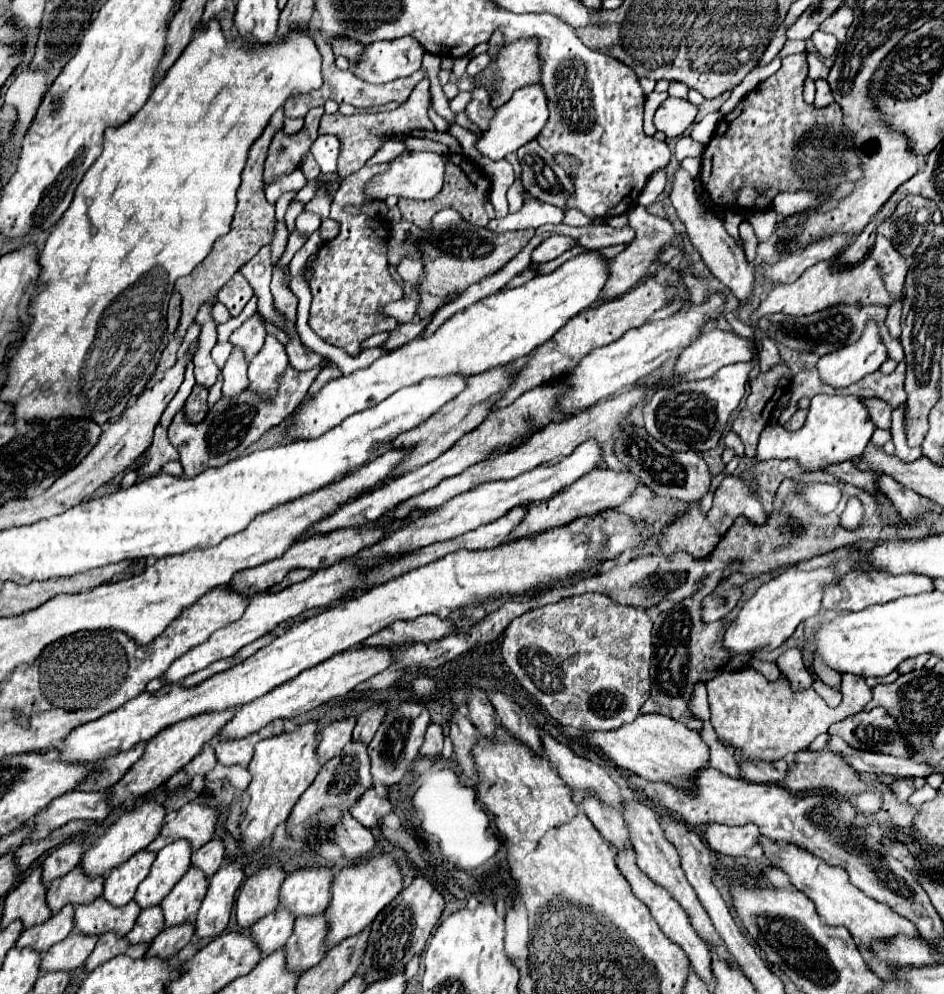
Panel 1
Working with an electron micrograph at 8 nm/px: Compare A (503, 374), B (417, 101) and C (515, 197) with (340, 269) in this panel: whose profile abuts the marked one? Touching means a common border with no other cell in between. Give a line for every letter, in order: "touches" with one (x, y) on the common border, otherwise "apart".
A: apart
B: touches (355, 172)
C: apart

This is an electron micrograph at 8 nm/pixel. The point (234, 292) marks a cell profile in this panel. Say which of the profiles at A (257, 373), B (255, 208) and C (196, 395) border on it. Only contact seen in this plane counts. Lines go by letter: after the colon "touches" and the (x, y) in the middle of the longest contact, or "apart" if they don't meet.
A: apart
B: touches (223, 286)
C: apart

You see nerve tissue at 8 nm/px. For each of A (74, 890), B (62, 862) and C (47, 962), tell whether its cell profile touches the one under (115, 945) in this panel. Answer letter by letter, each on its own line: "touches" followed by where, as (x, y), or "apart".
A: apart
B: apart
C: touches (90, 951)

